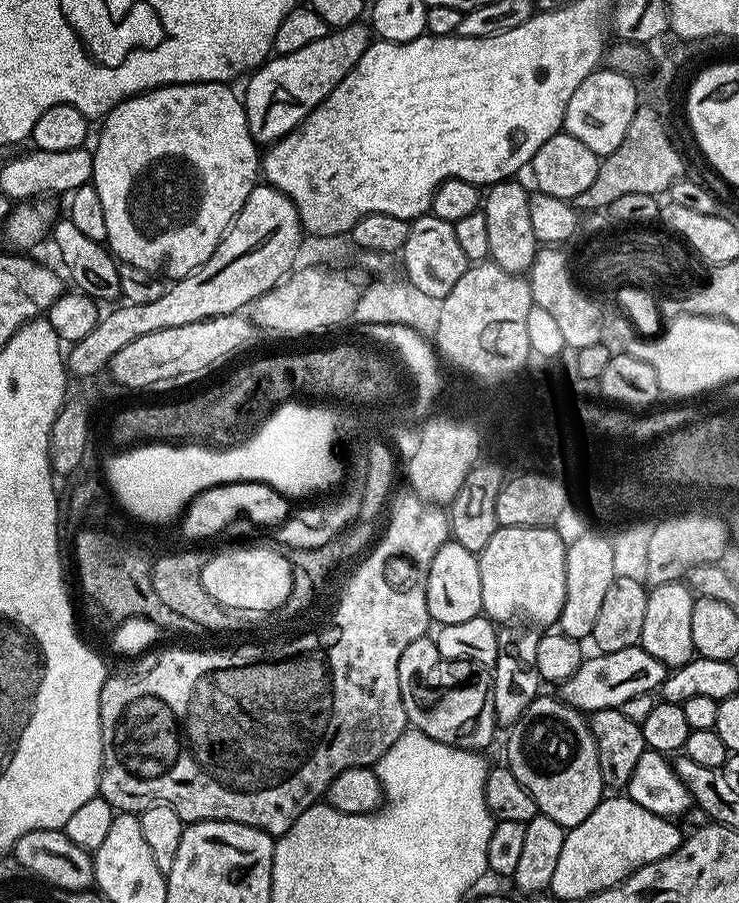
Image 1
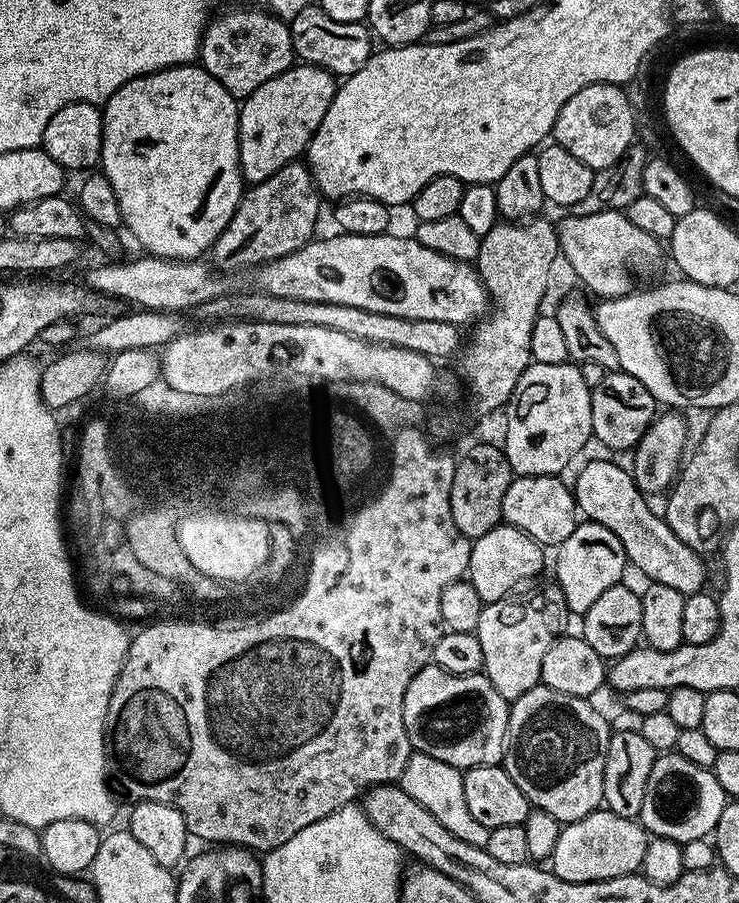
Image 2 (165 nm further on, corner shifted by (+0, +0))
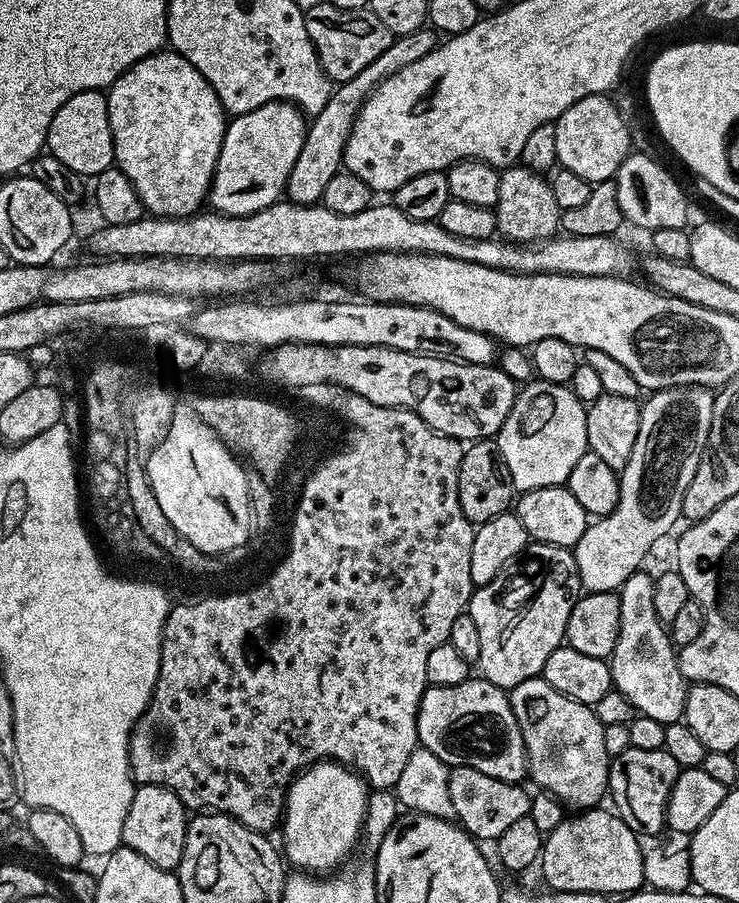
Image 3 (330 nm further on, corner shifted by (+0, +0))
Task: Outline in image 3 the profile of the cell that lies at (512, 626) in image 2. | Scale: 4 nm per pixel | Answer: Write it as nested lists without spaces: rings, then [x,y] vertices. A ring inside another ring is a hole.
[[[532,542],[524,549],[522,560],[525,560],[525,572],[517,576],[501,574],[489,584],[479,585],[473,591],[472,600],[466,609],[467,616],[474,618],[474,626],[478,626],[478,643],[482,645],[478,661],[479,675],[505,690],[511,690],[543,673],[546,658],[550,658],[550,654],[554,654],[554,650],[565,643],[566,622],[570,622],[570,610],[574,610],[582,592],[576,557],[569,549]]]

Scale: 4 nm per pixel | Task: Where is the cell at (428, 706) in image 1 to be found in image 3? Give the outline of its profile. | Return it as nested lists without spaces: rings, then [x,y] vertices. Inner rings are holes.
[[[469,678],[458,686],[425,688],[418,710],[418,744],[430,750],[430,754],[438,754],[438,758],[452,768],[482,770],[482,774],[490,774],[490,778],[511,784],[521,783],[528,776],[526,746],[522,742],[522,730],[518,730],[518,722],[514,718],[509,693],[483,678]]]

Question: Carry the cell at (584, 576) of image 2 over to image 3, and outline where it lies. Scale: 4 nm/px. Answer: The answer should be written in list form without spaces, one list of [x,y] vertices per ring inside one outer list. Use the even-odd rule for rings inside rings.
[[[665,386],[653,391],[648,401],[643,401],[640,409],[641,426],[629,461],[624,471],[619,473],[620,497],[613,512],[593,519],[589,523],[586,534],[578,538],[574,555],[580,587],[585,593],[616,592],[635,572],[641,571],[648,551],[675,526],[681,519],[682,498],[686,494],[686,486],[690,486],[690,478],[694,478],[694,470],[698,470],[698,462],[704,453],[704,447],[710,434],[710,422],[714,414],[716,401],[711,388],[675,388]]]

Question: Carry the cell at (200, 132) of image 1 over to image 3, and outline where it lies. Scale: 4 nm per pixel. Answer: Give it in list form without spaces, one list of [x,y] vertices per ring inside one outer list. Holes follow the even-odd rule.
[[[161,50],[127,68],[111,88],[107,89],[110,130],[114,142],[115,167],[130,178],[145,213],[153,216],[195,216],[205,207],[208,191],[212,189],[212,175],[222,150],[226,127],[226,113],[218,94],[186,62],[186,58],[171,50]]]

